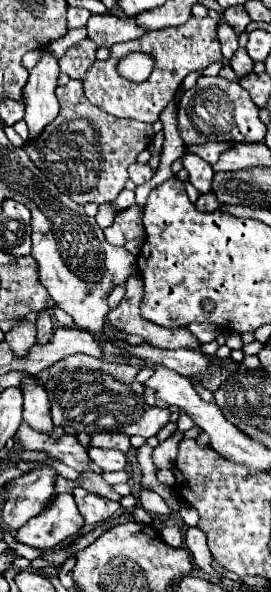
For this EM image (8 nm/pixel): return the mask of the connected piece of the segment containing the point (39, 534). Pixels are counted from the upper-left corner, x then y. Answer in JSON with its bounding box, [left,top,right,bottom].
[17,493,83,549]

